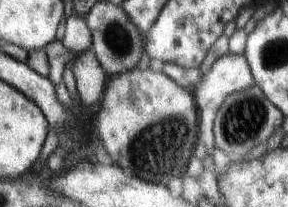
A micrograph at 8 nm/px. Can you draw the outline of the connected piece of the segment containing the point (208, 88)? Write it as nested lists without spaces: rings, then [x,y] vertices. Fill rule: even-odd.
[[[229,53],[224,55],[224,57],[220,57],[218,61],[214,61],[212,67],[210,67],[210,71],[206,75],[202,75],[202,81],[195,87],[190,88],[196,101],[196,108],[198,109],[199,142],[205,145],[208,155],[212,156],[216,148],[213,135],[213,124],[216,113],[221,109],[228,95],[248,89],[254,84],[254,77],[252,77],[250,67],[248,67],[246,57],[244,55]]]

